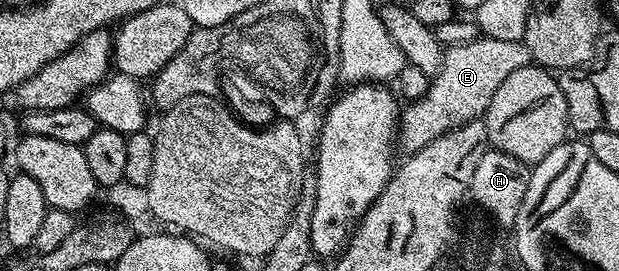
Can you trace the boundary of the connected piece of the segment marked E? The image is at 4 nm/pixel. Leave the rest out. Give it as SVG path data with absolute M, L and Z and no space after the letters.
M478 36L478 39L458 44L452 48L447 47L443 51L442 68L433 75L426 95L411 101L401 111L398 129L398 144L411 154L424 148L425 144L438 139L441 135L452 131L457 127L471 122L474 118L483 117L488 104L491 103L492 95L496 89L518 68L531 63L530 53L523 41L514 40L492 40L485 36Z

